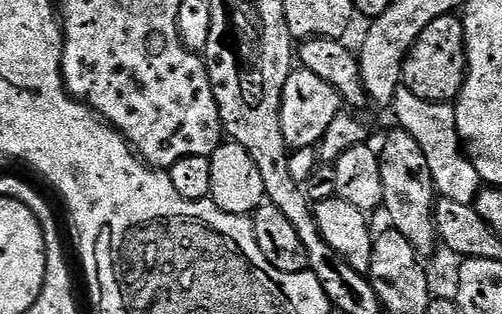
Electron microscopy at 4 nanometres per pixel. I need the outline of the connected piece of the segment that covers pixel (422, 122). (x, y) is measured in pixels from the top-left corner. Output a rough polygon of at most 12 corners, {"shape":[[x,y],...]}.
{"shape":[[399,86],[392,111],[420,144],[435,191],[471,204],[483,189],[449,102]]}

